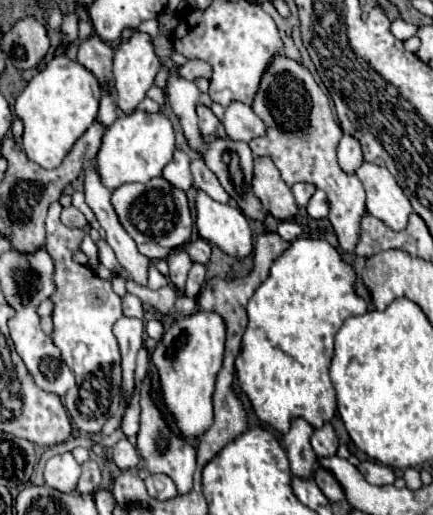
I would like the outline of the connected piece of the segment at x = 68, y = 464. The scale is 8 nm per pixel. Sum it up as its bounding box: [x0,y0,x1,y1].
[45,453,81,493]

